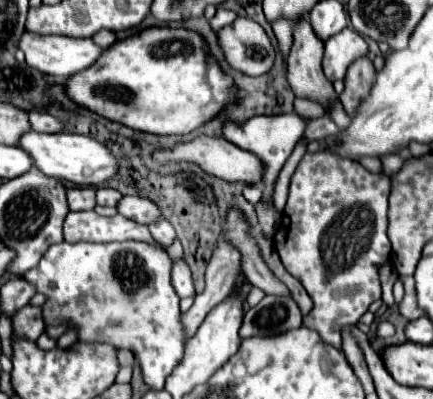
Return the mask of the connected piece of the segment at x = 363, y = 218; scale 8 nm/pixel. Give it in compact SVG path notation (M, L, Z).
M321 148L317 152L305 152L293 178L289 198L283 210L283 220L275 232L275 250L285 266L285 270L295 276L313 300L311 318L303 318L303 326L313 328L321 334L327 344L341 348L339 326L357 324L367 312L369 304L381 298L379 268L391 258L391 243L387 235L389 200L389 176L373 174L365 170L355 160L341 158L333 154L331 148Z

